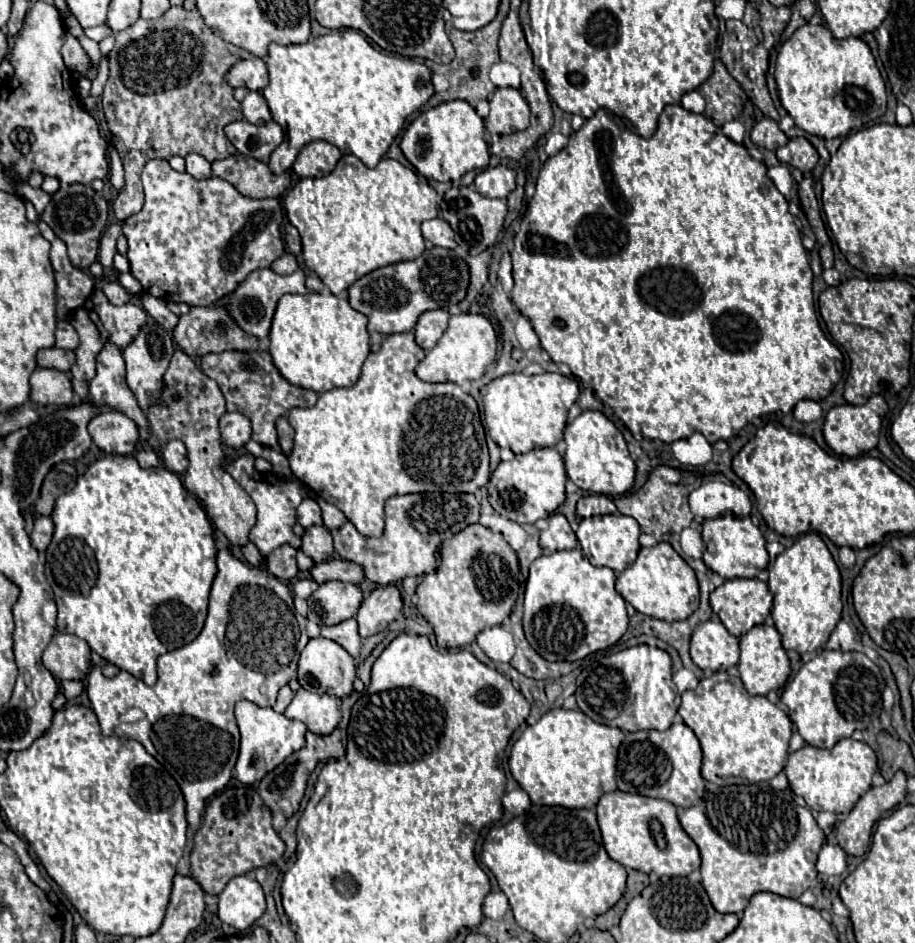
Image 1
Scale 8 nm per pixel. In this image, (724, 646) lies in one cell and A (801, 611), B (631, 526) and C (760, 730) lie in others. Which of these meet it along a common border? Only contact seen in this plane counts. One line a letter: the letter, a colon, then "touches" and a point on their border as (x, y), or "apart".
A: apart
B: apart
C: touches (720, 669)

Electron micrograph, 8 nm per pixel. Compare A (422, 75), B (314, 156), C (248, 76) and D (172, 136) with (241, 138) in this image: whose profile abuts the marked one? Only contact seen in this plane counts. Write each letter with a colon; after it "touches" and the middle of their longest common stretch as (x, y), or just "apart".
A: touches (283, 139)
B: apart
C: apart
D: touches (226, 135)

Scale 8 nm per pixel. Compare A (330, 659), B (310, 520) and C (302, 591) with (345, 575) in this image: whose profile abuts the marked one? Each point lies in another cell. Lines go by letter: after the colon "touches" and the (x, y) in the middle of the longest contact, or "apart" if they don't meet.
A: apart
B: apart
C: touches (312, 579)

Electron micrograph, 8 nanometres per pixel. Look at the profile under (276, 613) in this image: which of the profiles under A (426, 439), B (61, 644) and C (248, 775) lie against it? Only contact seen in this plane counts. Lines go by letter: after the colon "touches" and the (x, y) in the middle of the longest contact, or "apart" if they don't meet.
A: apart
B: touches (89, 672)
C: touches (239, 729)

